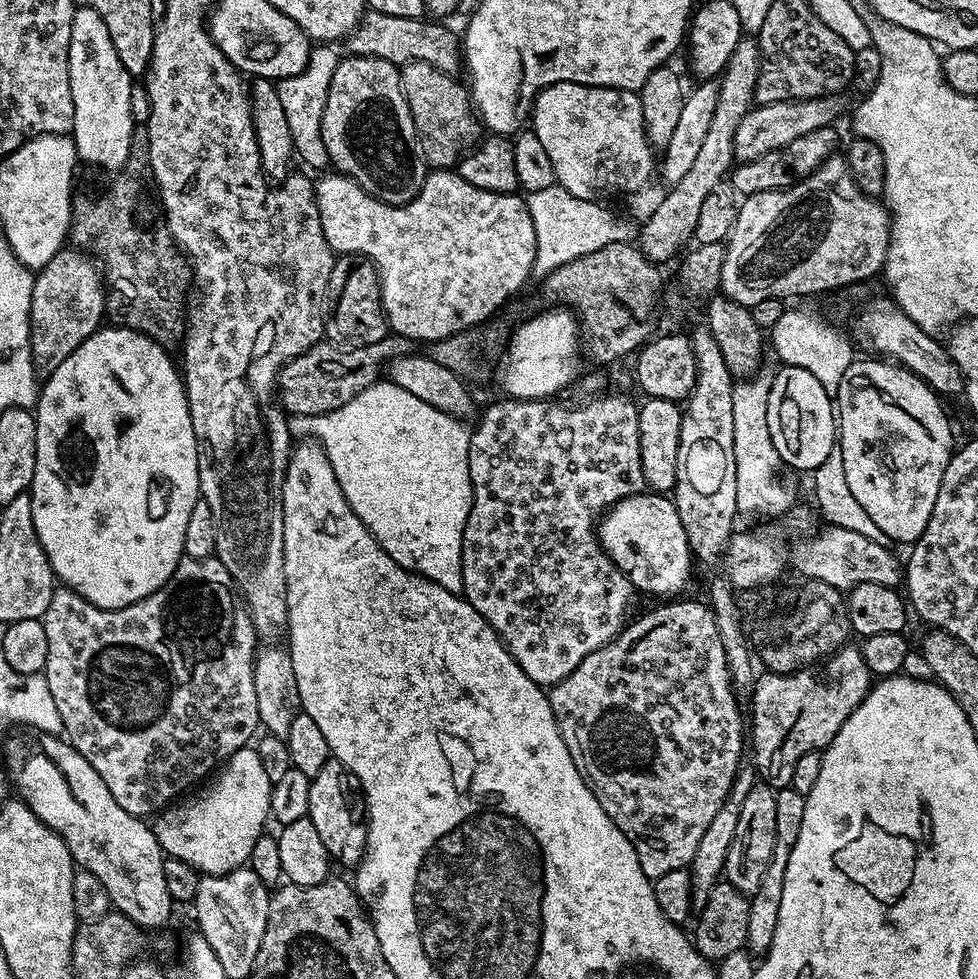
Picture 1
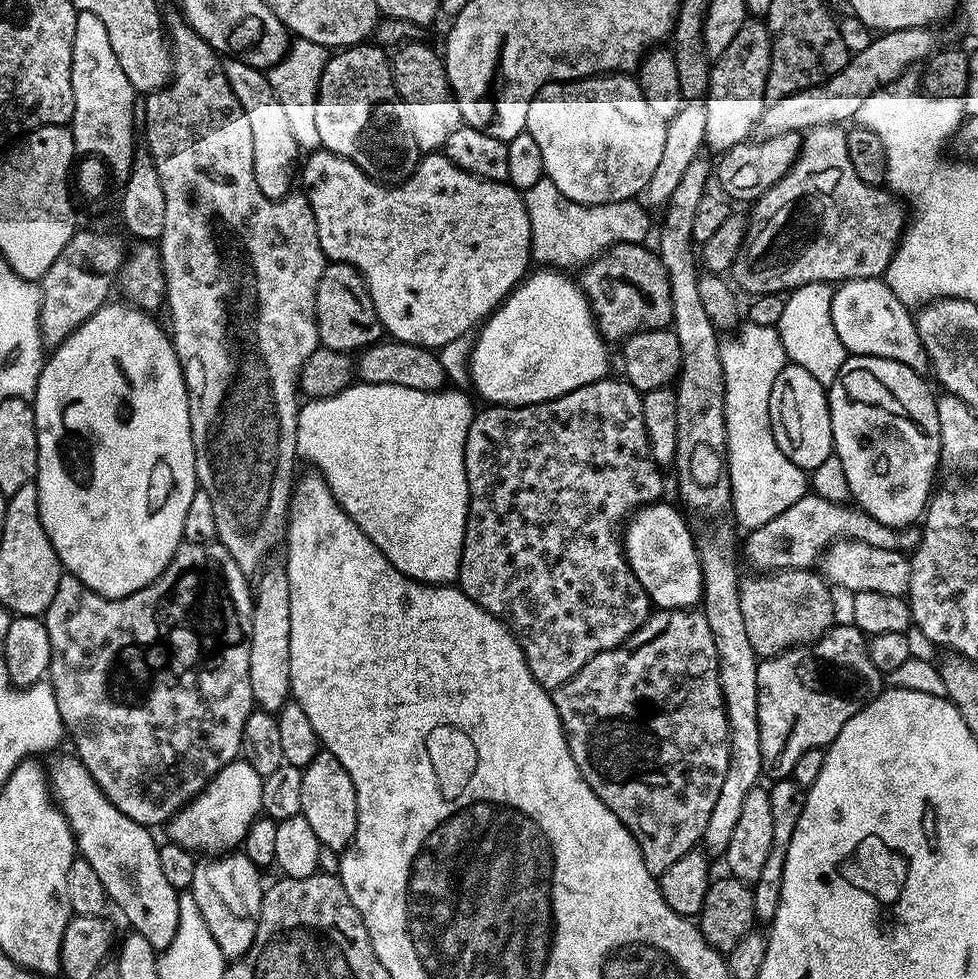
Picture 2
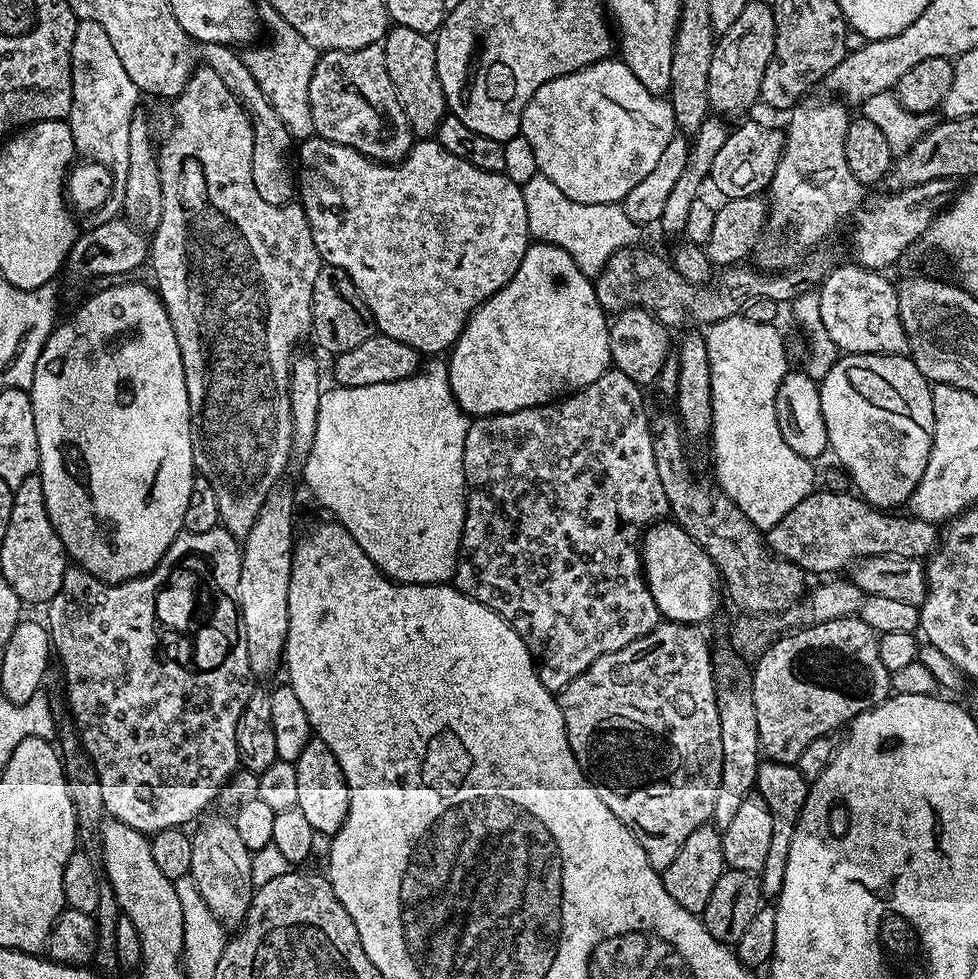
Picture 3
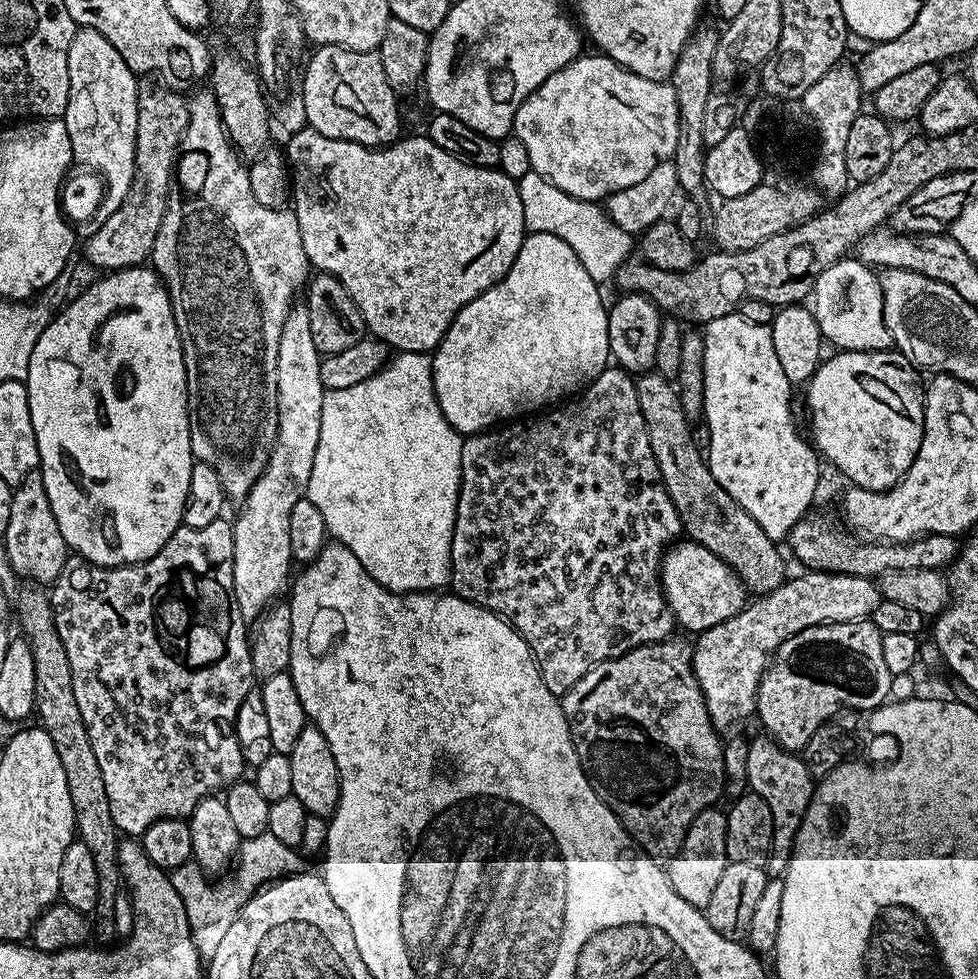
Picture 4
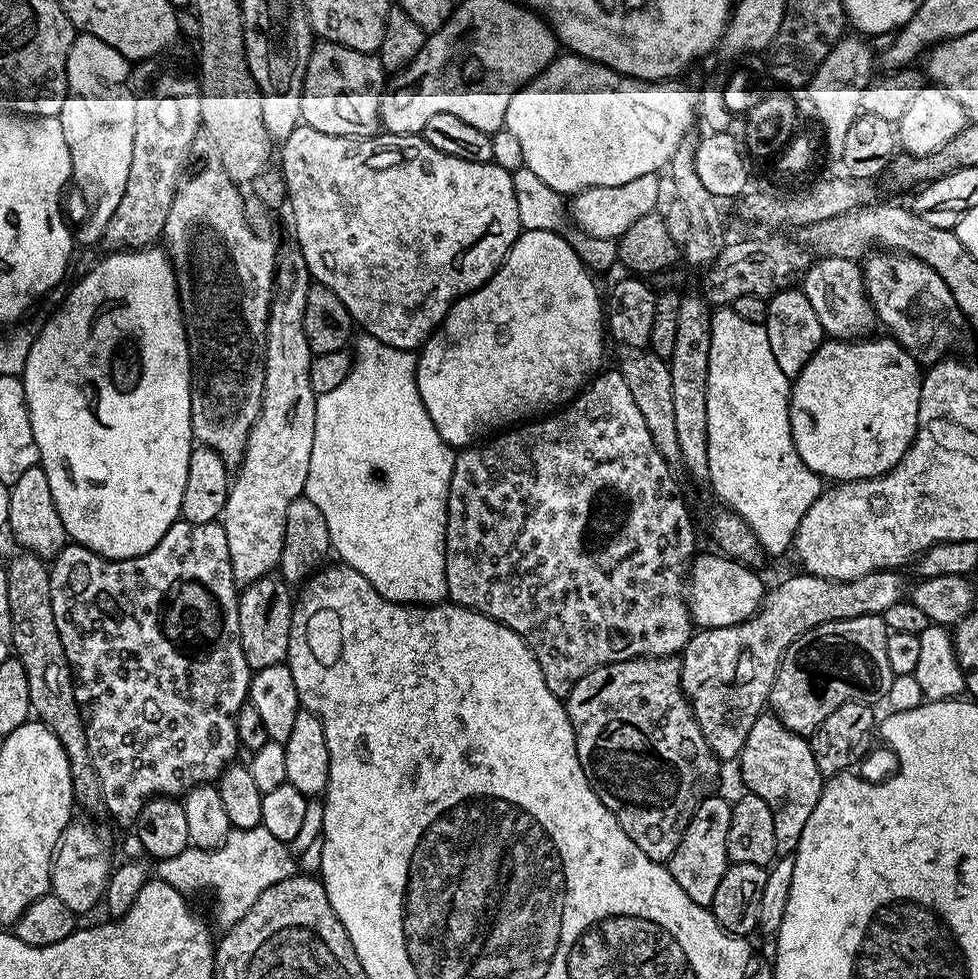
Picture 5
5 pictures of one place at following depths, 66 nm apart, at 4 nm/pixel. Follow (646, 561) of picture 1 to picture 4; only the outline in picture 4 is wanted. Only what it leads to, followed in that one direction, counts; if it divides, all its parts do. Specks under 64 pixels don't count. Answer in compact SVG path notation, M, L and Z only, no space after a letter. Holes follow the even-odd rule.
M687 538L673 543L665 551L660 562L660 587L664 589L675 623L691 634L705 632L710 626L726 622L726 618L742 611L746 603L746 589L740 577L724 565L722 558L710 554L706 546Z

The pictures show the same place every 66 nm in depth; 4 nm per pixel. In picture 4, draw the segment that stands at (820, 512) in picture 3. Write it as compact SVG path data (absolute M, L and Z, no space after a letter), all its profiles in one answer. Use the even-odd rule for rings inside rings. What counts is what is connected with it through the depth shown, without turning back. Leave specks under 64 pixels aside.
M807 514L792 527L786 537L786 544L792 547L793 554L804 563L805 569L817 572L845 572L873 578L878 578L881 573L890 570L944 570L955 561L961 549L957 537L946 534L930 534L918 540L893 544L865 542L851 531L841 528L828 516Z

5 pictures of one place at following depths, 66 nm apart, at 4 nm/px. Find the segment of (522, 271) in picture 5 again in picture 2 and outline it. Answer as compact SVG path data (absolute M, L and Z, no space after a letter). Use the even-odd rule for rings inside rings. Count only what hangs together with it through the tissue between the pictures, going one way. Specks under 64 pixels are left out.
M544 266L536 271L540 272L533 271L513 288L503 304L479 325L475 333L477 336L476 345L472 348L472 384L476 387L477 394L489 405L521 408L527 404L541 404L570 394L609 375L609 345L596 327L596 319L592 316L592 308L583 288L573 277L572 280L568 277L571 275L567 271L551 266Z

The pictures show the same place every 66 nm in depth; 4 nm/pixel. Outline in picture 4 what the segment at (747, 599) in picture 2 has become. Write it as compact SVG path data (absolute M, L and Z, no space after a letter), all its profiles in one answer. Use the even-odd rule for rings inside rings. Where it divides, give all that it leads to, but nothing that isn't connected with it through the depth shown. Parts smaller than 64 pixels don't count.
M649 370L635 377L636 393L638 394L638 406L642 410L642 418L646 422L646 434L650 438L650 450L654 450L654 458L658 462L658 470L666 490L670 494L670 502L674 502L674 510L678 510L678 518L683 535L692 540L695 544L706 546L710 554L722 558L722 562L727 568L731 568L735 575L740 577L745 589L752 594L763 594L772 592L777 586L783 584L786 579L784 573L784 556L779 552L777 541L769 538L766 530L718 486L714 474L709 470L706 463L706 456L703 451L696 449L696 444L692 441L692 434L688 430L690 421L682 410L680 393L677 385L660 375L655 370Z

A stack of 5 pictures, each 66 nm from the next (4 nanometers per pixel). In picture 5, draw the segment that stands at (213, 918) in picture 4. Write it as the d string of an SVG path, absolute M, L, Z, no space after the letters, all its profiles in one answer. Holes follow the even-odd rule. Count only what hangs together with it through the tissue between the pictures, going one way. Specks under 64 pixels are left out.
M264 825L252 828L232 828L227 838L214 849L189 846L177 857L157 863L157 879L179 892L191 894L200 890L214 890L214 914L222 930L232 928L254 906L262 892L297 875L298 862L289 845L266 830Z

